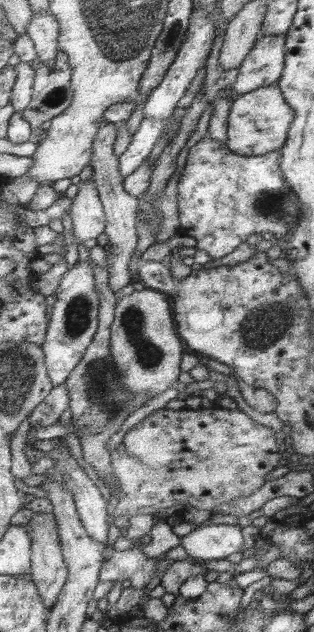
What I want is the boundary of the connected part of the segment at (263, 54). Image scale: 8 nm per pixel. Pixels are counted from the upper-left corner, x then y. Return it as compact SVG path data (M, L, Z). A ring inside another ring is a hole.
M263 36L258 39L258 43L250 51L246 60L239 66L238 77L232 85L232 90L235 96L248 94L258 88L264 86L272 86L278 83L282 78L285 69L285 56L286 56L286 36Z

